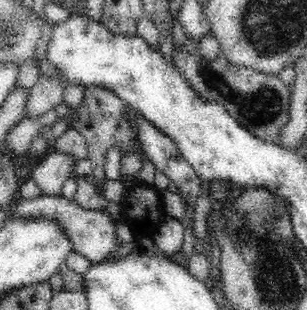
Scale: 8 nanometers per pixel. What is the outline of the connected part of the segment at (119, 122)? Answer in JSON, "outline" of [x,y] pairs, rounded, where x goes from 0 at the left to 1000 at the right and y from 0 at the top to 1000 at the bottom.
{"outline":[[[290,281],[274,297],[274,323],[244,352],[231,355],[225,371],[235,384],[225,394],[228,413],[251,419],[277,442],[277,458],[287,477],[287,510],[300,526],[303,568],[316,574],[316,587],[349,587],[342,568],[342,523],[349,523],[349,490],[368,471],[384,471],[394,494],[450,494],[456,481],[453,448],[440,442],[433,410],[420,403],[420,390],[407,384],[410,358],[427,355],[423,345],[394,326],[381,306],[349,290],[342,281],[309,284]]]}

